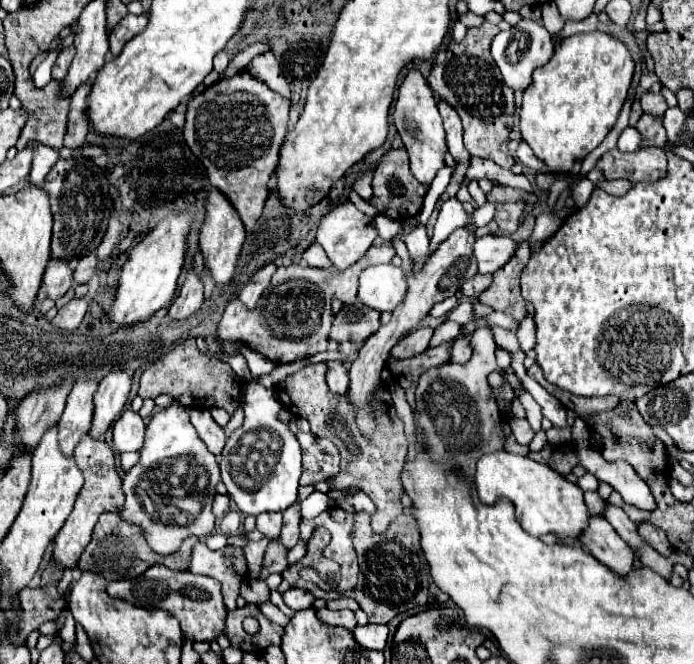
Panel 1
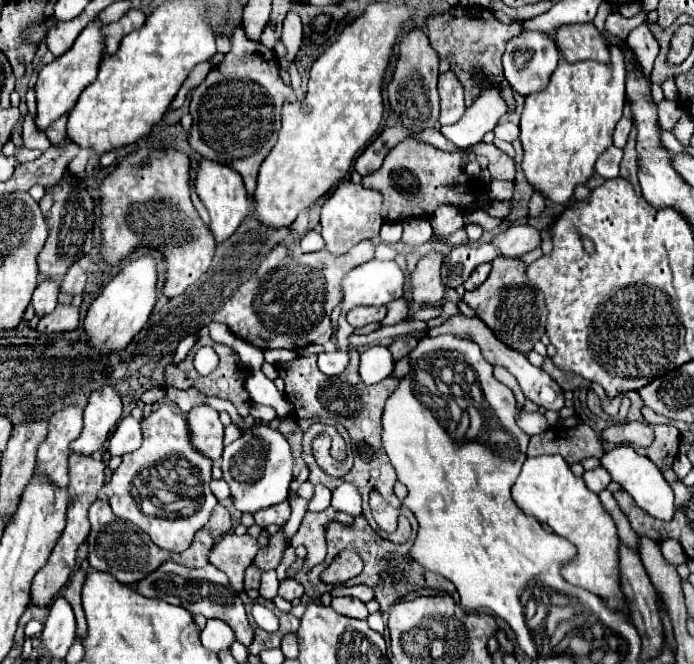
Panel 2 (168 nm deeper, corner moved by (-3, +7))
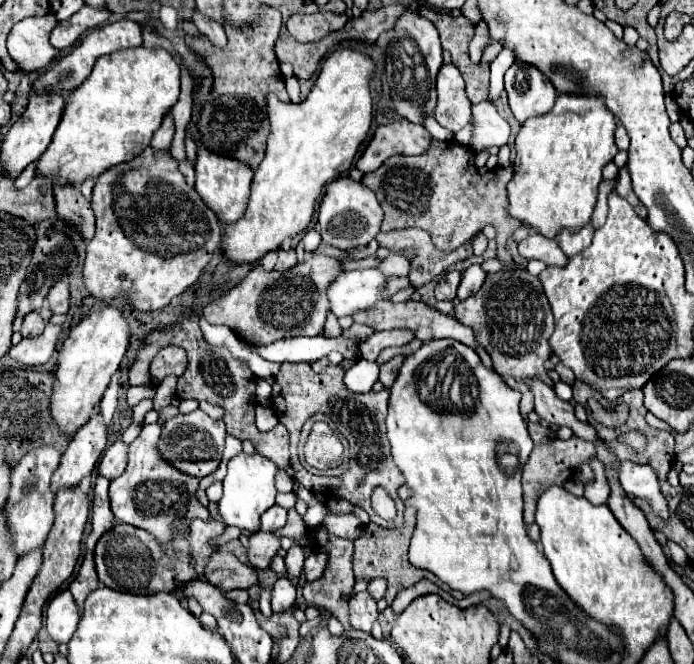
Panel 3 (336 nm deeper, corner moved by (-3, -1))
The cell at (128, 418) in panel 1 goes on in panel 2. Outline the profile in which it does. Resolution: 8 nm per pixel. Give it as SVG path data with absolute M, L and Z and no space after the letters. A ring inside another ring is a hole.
M126 416L118 422L112 438L110 438L110 454L112 456L124 456L128 452L134 452L142 444L142 428L140 422L132 416Z

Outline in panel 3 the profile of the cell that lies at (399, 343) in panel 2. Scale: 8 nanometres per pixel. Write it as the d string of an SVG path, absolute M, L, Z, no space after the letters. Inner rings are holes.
M394 356L390 362L386 362L386 364L380 366L380 378L378 378L378 380L384 384L386 390L394 384L394 380L396 380L396 376L398 376L398 370L400 370L402 362L404 362L404 356Z

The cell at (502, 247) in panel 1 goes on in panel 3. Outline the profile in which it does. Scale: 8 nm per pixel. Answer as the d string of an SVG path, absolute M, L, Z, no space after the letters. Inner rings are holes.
M532 232L526 240L522 240L518 244L518 252L526 258L526 260L542 260L548 266L566 266L568 256L562 252L562 248L558 246L556 240L548 240L536 232Z

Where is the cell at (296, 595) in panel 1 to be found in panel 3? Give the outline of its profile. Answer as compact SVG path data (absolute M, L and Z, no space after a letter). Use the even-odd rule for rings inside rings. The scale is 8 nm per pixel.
M278 578L272 586L272 612L284 612L288 610L296 600L296 588L288 578Z

